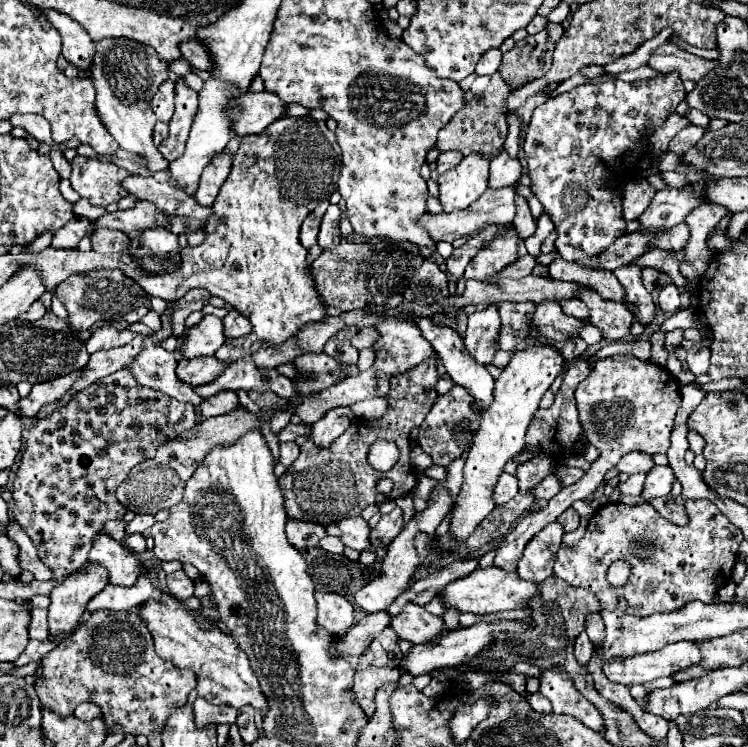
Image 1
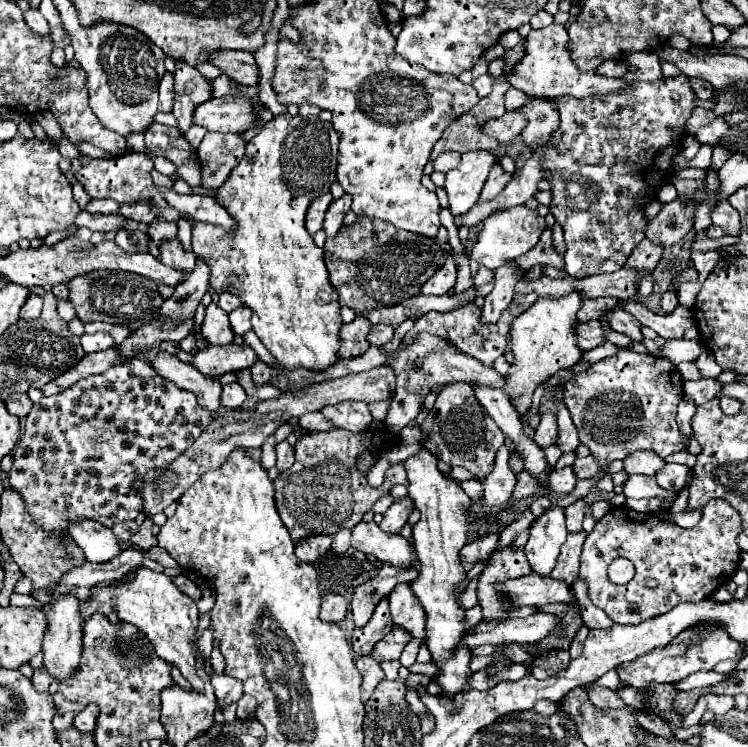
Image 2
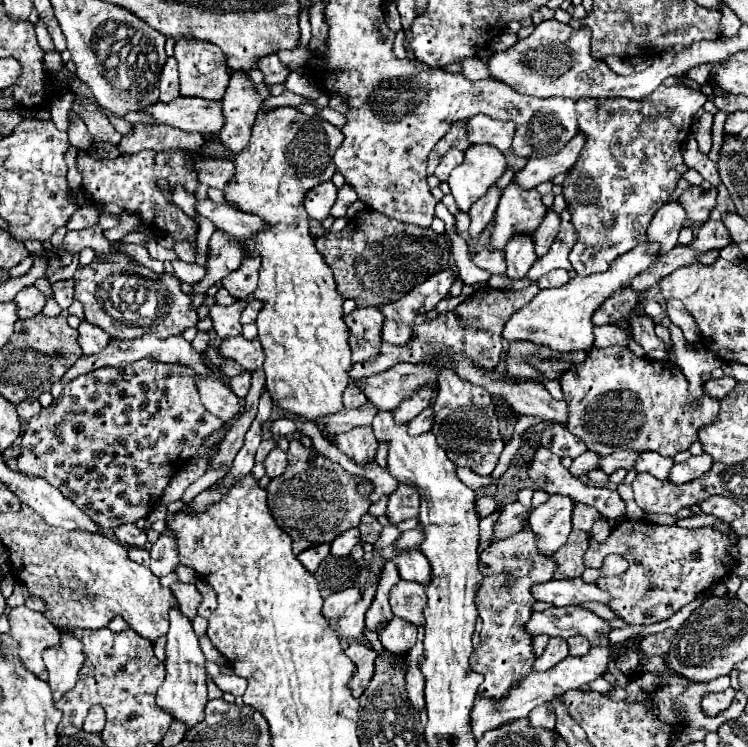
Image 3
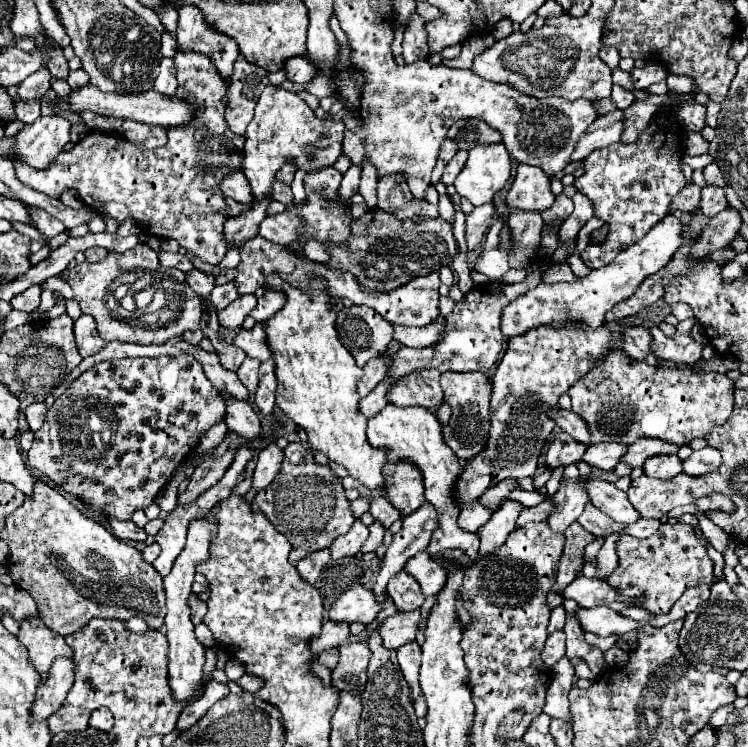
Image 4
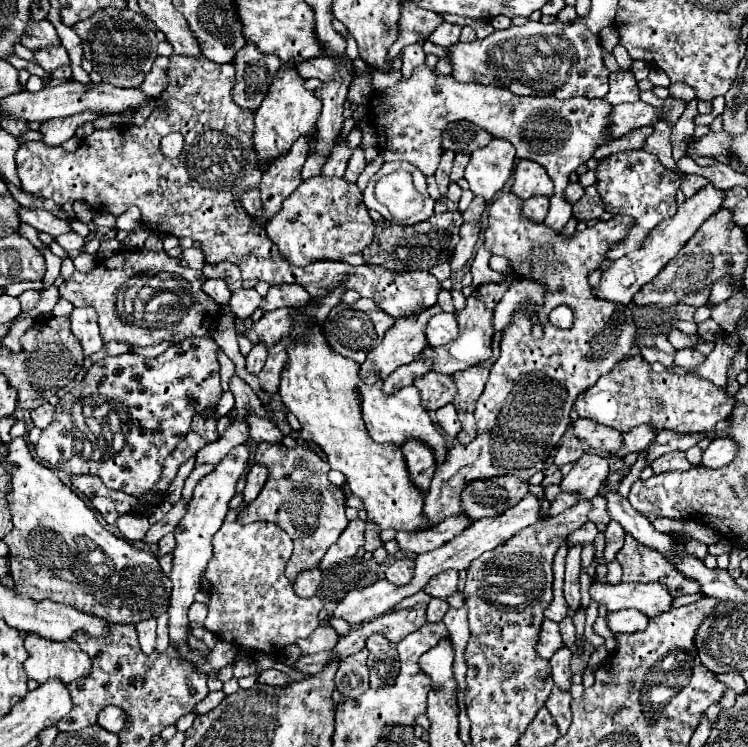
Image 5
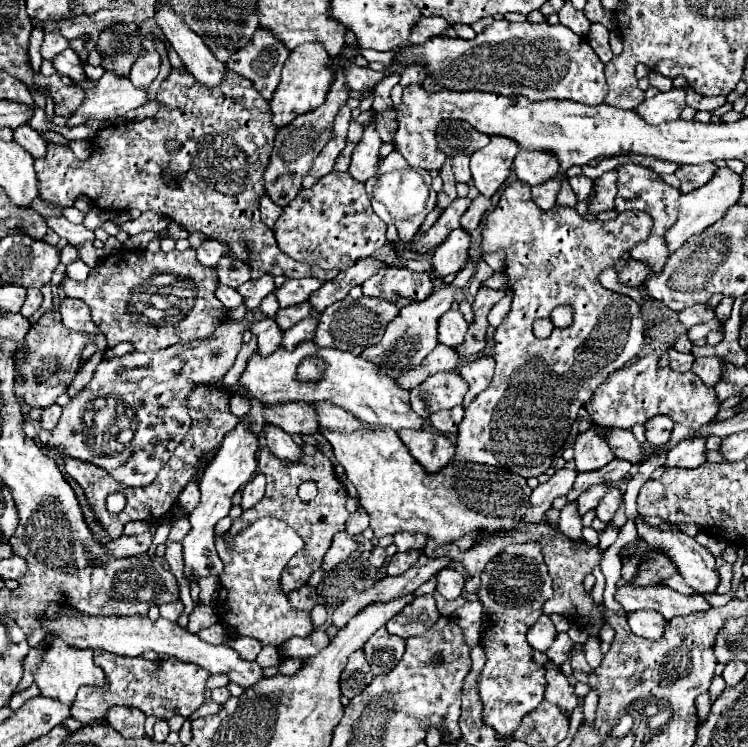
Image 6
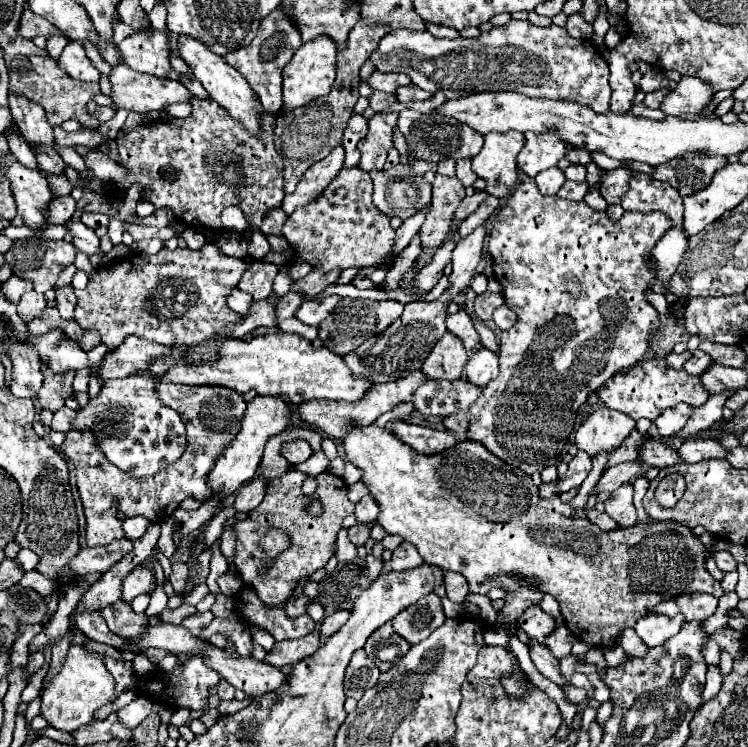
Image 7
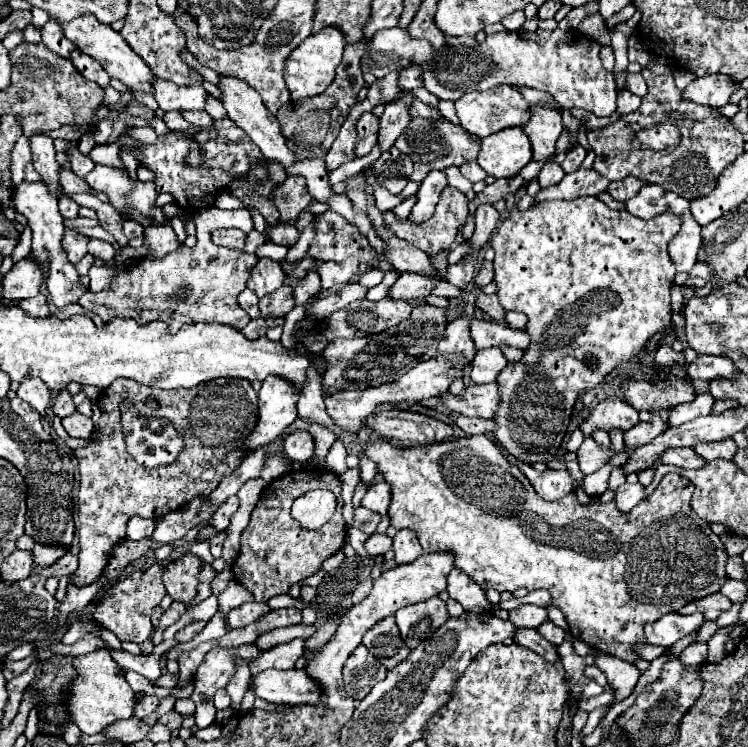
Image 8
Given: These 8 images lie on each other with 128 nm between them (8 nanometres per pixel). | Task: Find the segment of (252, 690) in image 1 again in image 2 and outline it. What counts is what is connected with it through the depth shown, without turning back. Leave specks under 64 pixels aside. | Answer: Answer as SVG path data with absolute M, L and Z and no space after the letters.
M142 566L128 572L124 578L118 580L118 584L110 584L110 586L96 584L90 590L92 590L90 598L80 600L80 618L84 622L92 614L108 616L110 612L116 612L120 622L128 622L136 626L140 632L144 632L146 638L152 642L156 654L162 660L176 664L182 676L192 684L194 690L204 688L202 680L196 676L196 652L190 646L190 642L196 640L198 608L196 608L196 602L184 596L166 574L152 572Z

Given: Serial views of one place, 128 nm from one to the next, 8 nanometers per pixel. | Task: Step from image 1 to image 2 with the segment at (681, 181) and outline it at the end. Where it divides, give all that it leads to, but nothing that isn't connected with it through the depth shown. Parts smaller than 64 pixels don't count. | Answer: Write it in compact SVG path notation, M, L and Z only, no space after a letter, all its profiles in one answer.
M717 145L713 148L712 162L708 169L719 170L722 165L732 156L732 152L725 147Z

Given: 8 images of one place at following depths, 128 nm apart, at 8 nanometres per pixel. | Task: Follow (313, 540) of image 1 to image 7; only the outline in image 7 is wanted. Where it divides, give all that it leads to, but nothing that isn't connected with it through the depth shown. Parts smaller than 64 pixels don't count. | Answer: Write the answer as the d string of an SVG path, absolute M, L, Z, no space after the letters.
M304 594L298 596L298 598L290 598L286 602L286 614L288 616L300 616L300 614L304 614L306 604L310 604L310 598L306 598Z

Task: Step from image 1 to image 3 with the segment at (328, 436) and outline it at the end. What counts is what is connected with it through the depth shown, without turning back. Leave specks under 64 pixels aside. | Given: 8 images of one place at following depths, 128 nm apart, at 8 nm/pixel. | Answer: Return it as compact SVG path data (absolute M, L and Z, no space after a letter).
M352 382L352 384L346 388L346 392L344 392L344 406L356 408L356 406L360 406L360 404L366 404L366 396L364 396L362 388L360 388L356 382Z

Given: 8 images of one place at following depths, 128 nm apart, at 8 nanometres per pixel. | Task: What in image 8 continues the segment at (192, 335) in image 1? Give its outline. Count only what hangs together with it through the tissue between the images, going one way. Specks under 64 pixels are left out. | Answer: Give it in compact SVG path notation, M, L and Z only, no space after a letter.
M260 258L256 264L256 272L252 272L248 280L248 288L256 292L258 298L264 298L266 294L278 290L286 280L286 274L282 266L270 258Z

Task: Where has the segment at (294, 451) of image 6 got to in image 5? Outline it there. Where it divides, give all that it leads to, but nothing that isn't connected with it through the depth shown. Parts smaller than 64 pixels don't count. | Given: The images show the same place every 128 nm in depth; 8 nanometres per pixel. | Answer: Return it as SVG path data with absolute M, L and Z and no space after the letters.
M250 416L250 438L254 442L270 442L270 444L280 444L284 434L282 430L268 418L258 418Z

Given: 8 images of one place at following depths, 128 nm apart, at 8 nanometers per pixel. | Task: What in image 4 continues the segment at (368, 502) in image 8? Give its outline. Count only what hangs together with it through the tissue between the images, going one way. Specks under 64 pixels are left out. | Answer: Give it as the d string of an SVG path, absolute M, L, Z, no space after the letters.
M356 520L346 534L338 536L338 538L332 542L332 546L330 546L332 558L338 560L338 558L344 558L344 556L354 556L354 554L358 554L360 548L362 548L362 544L366 542L366 538L368 538L368 528L366 528L366 524L364 524L362 520Z

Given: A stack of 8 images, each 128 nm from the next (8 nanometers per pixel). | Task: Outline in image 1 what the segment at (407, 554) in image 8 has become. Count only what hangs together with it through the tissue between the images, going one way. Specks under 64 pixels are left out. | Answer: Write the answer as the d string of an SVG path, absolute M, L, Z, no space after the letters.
M406 602L402 612L392 616L390 626L402 640L408 640L412 644L424 644L444 630L444 620L442 616L430 614L424 606L416 602Z

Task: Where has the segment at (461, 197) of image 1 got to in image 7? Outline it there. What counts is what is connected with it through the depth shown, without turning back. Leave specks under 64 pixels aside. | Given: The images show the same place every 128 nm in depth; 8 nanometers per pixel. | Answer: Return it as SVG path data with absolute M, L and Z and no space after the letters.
M504 132L484 136L482 150L472 158L472 170L488 182L492 196L506 198L518 182L518 154L524 148L524 134Z

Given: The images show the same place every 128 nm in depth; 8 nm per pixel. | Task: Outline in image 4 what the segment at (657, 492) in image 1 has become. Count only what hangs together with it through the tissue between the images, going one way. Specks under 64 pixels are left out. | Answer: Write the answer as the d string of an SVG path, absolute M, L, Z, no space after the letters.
M706 446L698 452L692 452L692 456L688 460L684 460L684 472L686 474L692 474L692 476L702 476L702 474L708 474L708 472L714 472L722 462L722 456L720 456L720 450L718 448L712 448L712 446Z

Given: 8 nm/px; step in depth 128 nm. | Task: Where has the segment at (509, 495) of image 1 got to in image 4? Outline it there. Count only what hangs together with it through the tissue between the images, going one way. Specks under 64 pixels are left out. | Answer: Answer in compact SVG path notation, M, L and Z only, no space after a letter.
M472 502L466 504L458 516L458 526L466 532L478 532L478 528L492 516L490 510L486 510L480 502Z

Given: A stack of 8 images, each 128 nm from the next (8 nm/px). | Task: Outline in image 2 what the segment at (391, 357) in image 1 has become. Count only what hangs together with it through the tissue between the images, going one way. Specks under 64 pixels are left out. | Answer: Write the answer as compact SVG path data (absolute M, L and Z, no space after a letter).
M420 334L414 344L408 346L408 350L400 352L394 360L388 362L396 370L396 394L390 402L388 414L386 414L386 428L392 432L400 432L404 426L412 424L418 416L418 408L422 408L424 398L436 390L442 388L444 384L450 382L468 382L468 384L482 384L490 388L506 388L506 378L496 372L494 368L484 366L480 360L476 360L470 354L460 352L454 344L448 340L436 338L432 334Z

